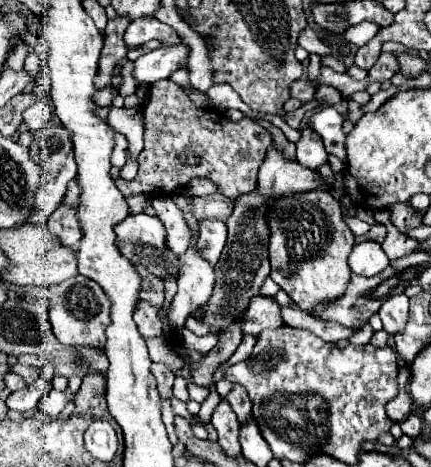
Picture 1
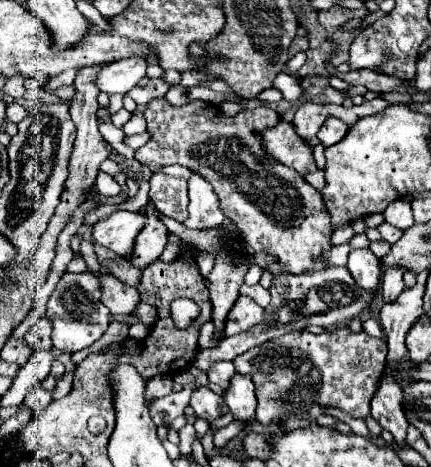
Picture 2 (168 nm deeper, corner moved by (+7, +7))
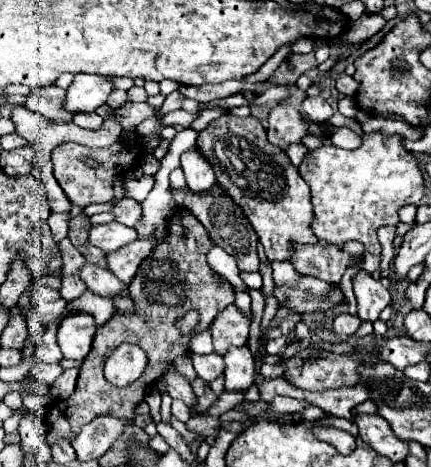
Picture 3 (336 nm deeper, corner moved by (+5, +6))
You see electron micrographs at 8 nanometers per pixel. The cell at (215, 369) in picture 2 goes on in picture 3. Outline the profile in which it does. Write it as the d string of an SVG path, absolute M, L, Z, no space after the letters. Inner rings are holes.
M209 353L209 355L191 355L193 359L193 367L197 371L197 375L201 379L205 379L207 383L215 381L217 377L223 375L223 357L217 355L217 353Z

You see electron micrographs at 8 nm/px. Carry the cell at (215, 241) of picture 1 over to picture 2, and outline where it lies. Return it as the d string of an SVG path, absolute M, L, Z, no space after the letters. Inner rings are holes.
M193 174L189 178L189 218L183 226L217 228L223 220L225 216L219 208L219 198L213 192L213 186L199 174Z

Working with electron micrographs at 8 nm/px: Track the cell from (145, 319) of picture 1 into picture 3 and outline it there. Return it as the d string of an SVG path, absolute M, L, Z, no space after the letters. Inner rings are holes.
M85 263L81 267L81 279L85 281L87 289L99 297L107 297L107 299L115 299L115 297L127 297L127 285L123 285L123 281L119 281L111 271L101 269L97 265Z

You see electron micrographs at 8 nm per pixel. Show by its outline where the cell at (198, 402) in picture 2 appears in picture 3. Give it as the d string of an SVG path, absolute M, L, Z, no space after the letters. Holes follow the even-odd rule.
M173 365L167 369L167 373L165 373L163 377L165 377L165 381L167 381L167 393L169 393L173 399L181 399L181 401L183 401L185 405L189 405L189 407L197 401L197 395L195 395L195 391L193 391L191 383L189 383L183 375L175 373Z

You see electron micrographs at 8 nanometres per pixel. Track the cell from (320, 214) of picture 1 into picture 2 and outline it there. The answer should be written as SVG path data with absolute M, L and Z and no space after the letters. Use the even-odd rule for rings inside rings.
M157 98L151 100L147 108L147 132L151 134L151 140L137 150L135 158L143 164L149 164L153 172L169 164L181 164L205 176L205 180L213 184L215 194L219 196L223 214L233 220L241 228L241 232L245 232L245 240L253 250L253 262L259 264L263 270L269 270L271 274L323 270L325 264L321 264L321 252L325 248L331 248L331 224L321 194L311 184L307 184L293 168L283 166L277 158L263 152L261 146L261 132L277 124L279 118L279 114L265 106L259 106L255 110L243 110L237 116L225 116L213 104L189 102L181 108L175 108L169 106L165 98Z

